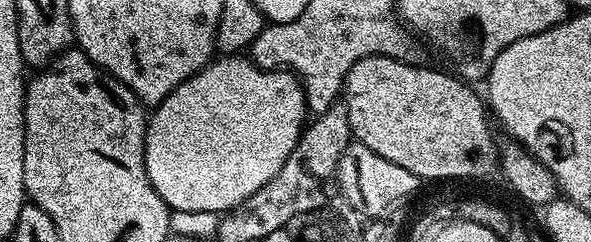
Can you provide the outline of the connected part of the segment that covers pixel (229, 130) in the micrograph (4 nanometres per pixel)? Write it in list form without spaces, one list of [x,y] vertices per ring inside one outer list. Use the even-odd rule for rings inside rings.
[[[226,54],[211,59],[206,67],[190,76],[168,98],[149,113],[144,142],[144,166],[156,194],[178,212],[218,212],[225,214],[240,206],[264,182],[276,174],[294,156],[294,148],[307,127],[308,109],[302,82],[292,72],[259,68],[242,54]]]

